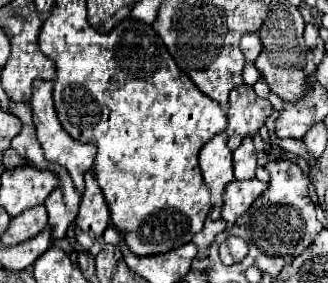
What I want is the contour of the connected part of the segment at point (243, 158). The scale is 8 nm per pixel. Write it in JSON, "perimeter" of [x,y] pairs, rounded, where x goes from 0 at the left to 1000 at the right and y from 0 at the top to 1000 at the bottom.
{"perimeter":[[[744,491],[738,512],[713,534],[713,625],[726,640],[750,640],[750,633],[774,633],[780,618],[780,527],[768,491]]]}

